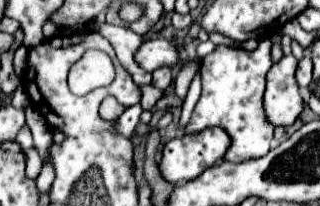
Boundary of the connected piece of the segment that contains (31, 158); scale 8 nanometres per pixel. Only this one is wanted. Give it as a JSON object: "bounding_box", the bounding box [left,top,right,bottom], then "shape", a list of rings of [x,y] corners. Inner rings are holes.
{"bounding_box":[26,147,42,179],"shape":[[[32,147],[26,151],[26,175],[30,179],[36,179],[40,175],[40,171],[42,171],[42,159],[40,159],[38,151]]]}

